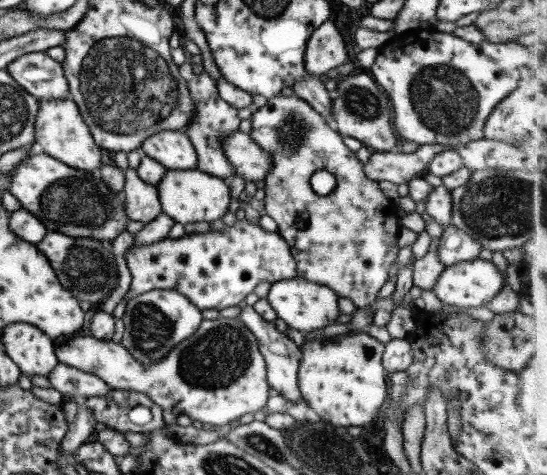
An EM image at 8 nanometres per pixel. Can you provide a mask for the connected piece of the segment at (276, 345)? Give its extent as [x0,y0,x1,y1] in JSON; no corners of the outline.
[236,304,302,402]

